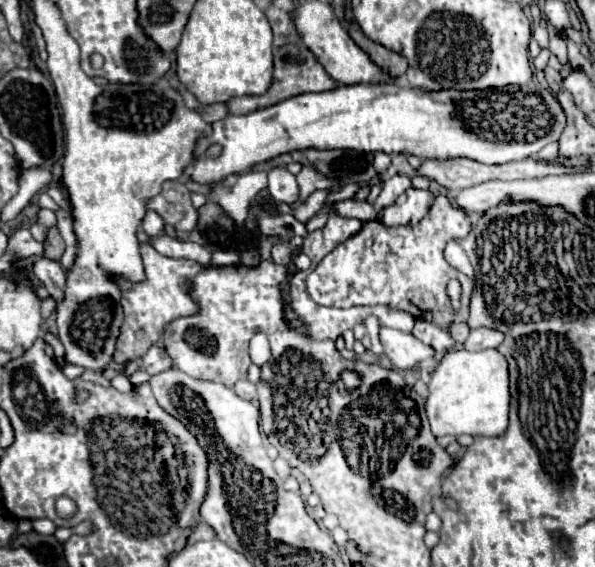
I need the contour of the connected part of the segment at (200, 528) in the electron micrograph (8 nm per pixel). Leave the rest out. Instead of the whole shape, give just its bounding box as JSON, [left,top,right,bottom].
[188,523,216,543]

